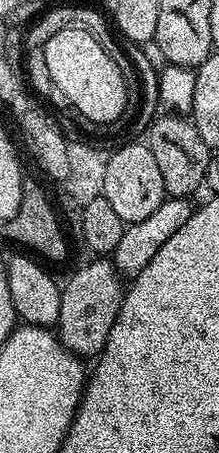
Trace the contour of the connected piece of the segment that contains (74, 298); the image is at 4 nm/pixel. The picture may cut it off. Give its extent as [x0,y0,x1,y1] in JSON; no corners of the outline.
[55,260,123,359]

